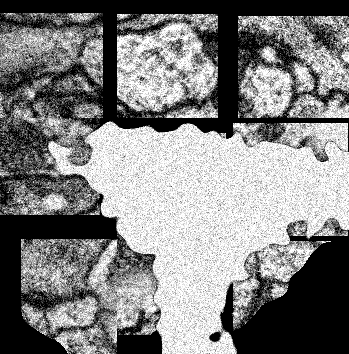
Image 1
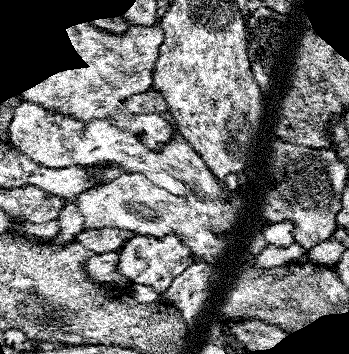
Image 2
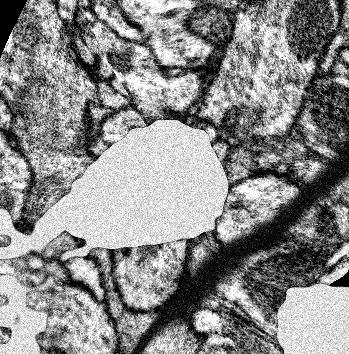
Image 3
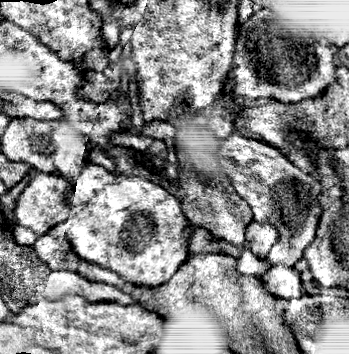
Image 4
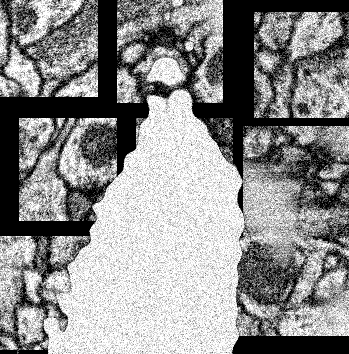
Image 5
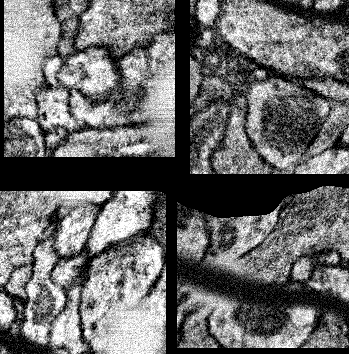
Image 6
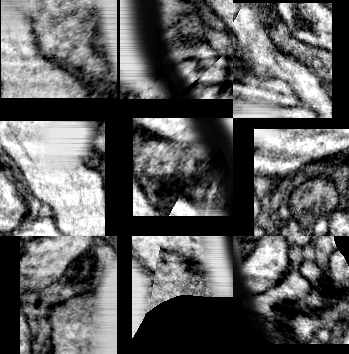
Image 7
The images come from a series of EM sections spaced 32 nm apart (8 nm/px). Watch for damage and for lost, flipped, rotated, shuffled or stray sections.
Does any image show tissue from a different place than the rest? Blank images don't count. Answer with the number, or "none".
7

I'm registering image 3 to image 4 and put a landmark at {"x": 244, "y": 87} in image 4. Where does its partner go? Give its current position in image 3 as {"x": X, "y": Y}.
{"x": 311, "y": 139}

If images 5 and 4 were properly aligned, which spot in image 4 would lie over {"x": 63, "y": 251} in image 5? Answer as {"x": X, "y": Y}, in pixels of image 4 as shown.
{"x": 231, "y": 226}

